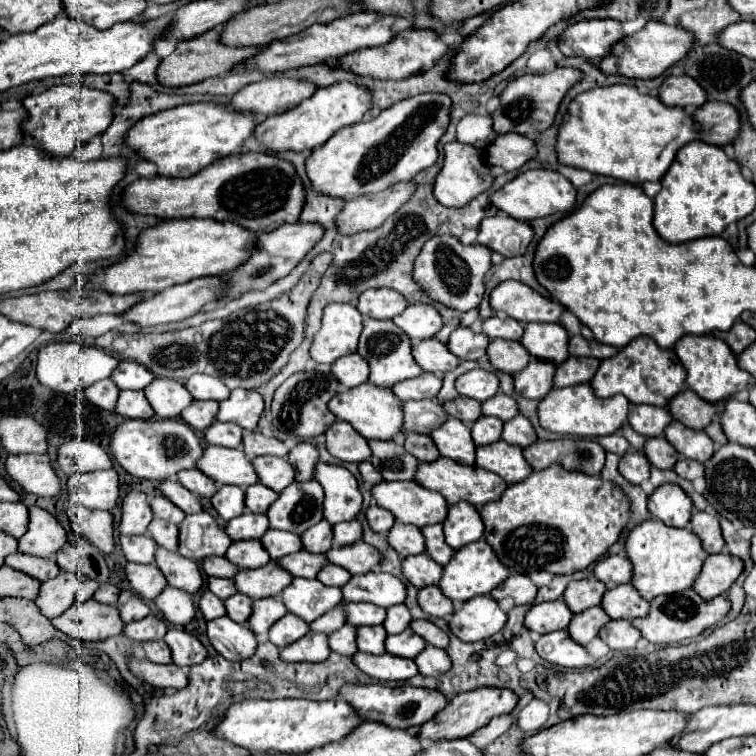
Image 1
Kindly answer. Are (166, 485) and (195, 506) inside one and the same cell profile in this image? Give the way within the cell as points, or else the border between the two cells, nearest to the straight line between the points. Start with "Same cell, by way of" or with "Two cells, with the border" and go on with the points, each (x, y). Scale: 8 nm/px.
Same cell, by way of (180, 500)

